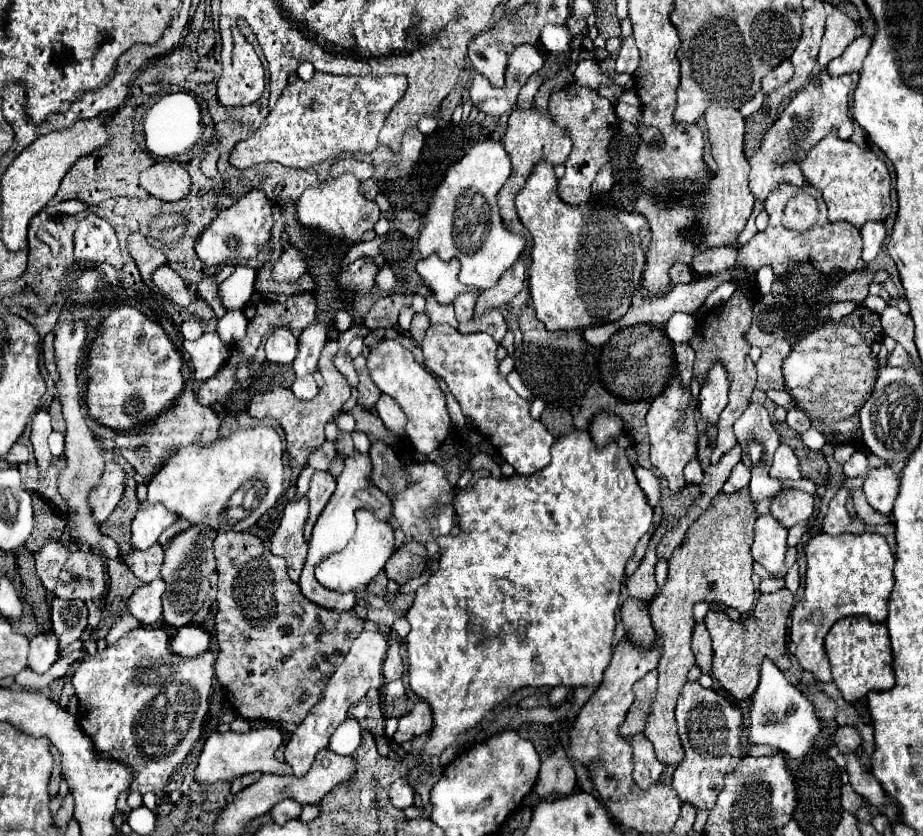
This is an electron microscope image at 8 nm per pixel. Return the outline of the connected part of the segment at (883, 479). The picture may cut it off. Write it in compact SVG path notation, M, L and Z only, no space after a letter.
M890 467L870 469L864 483L864 493L870 507L882 515L890 515L894 507L894 499L898 495L898 475Z

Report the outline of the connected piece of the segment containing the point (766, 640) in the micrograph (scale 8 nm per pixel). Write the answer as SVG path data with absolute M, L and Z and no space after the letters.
M788 589L774 593L760 593L752 613L740 621L730 621L724 611L710 609L706 615L706 627L712 637L714 649L714 679L738 701L748 701L758 683L758 663L770 657L780 669L786 669L790 661L787 650L788 617L792 611L794 595Z

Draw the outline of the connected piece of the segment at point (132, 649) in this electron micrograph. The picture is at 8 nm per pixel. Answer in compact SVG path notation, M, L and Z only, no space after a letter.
M138 627L128 631L116 643L108 645L104 651L88 655L72 677L72 685L80 699L78 723L84 733L94 741L100 755L112 757L128 763L134 769L134 781L130 791L138 793L160 793L170 781L170 775L192 751L194 743L202 733L202 725L208 713L208 697L212 693L214 679L214 657L204 651L196 657L182 657L172 653L170 637L160 627Z

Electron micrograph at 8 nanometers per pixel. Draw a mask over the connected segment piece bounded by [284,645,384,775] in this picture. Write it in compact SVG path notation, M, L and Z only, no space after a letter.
M382 645L378 651L374 651L372 659L374 661L366 663L364 667L338 667L336 673L330 677L330 681L326 683L326 687L322 691L322 699L316 703L316 707L310 709L310 715L306 715L304 721L298 725L298 729L292 733L292 737L286 745L284 757L286 757L286 763L294 769L294 775L306 775L308 773L316 753L328 747L330 735L346 719L348 709L354 703L358 703L370 687L380 687L384 683L384 679L382 679L382 661L384 661Z

